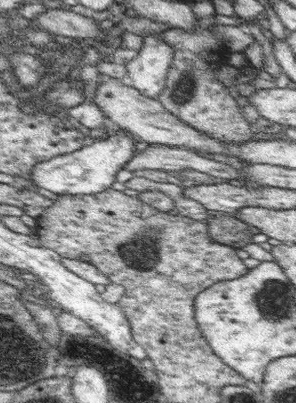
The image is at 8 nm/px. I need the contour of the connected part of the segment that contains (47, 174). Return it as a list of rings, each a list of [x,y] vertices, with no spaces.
[[[120,128],[105,138],[98,137],[94,143],[82,149],[34,165],[29,177],[32,185],[58,195],[94,195],[110,187],[118,187],[115,176],[124,169],[124,165],[140,146],[140,140],[136,136]]]

